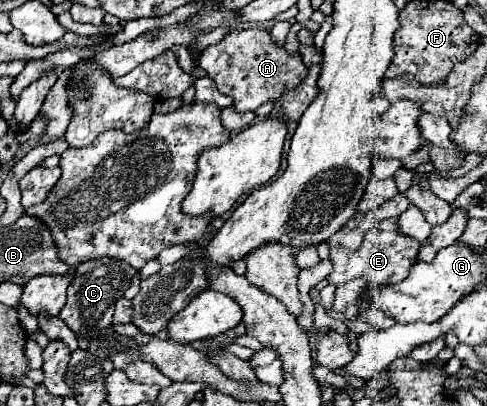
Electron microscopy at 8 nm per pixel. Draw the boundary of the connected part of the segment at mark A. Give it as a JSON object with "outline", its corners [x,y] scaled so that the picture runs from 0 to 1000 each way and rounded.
{"outline":[[[483,74],[462,84],[462,94],[437,116],[415,126],[407,160],[441,197],[450,227],[474,236],[483,276],[524,271],[544,251],[577,246],[577,236],[614,212],[630,167],[618,153],[618,138],[589,133],[573,108],[561,108],[548,74]]]}

